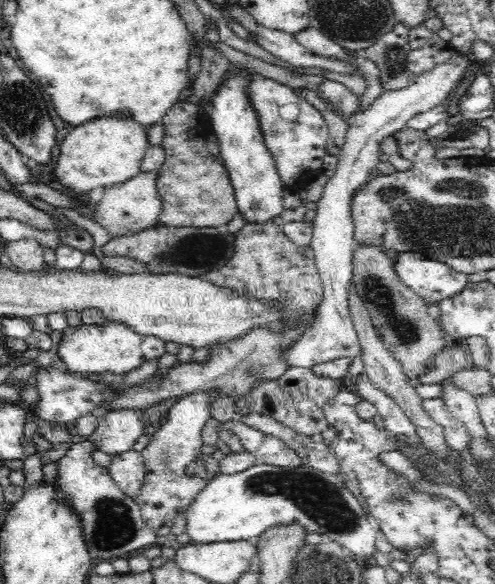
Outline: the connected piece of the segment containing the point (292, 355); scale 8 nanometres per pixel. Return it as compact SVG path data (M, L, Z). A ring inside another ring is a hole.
M453 52L450 60L436 65L433 69L417 76L417 81L411 85L403 87L403 89L383 90L382 94L370 104L367 110L355 112L350 117L347 135L344 146L338 153L338 162L333 175L328 177L320 199L316 203L315 217L312 220L312 238L310 246L314 251L314 262L320 271L320 278L323 284L323 299L318 305L316 312L316 320L313 325L305 329L305 333L293 343L291 349L283 351L283 358L289 362L289 367L306 367L313 368L319 363L349 357L362 357L362 349L359 343L358 333L356 332L351 314L349 313L349 283L353 279L353 256L354 248L358 245L353 239L355 229L353 224L353 216L351 216L351 203L353 203L353 195L355 191L359 191L369 179L371 179L371 169L379 163L379 153L381 153L381 141L385 137L391 137L395 131L403 129L406 123L415 115L429 111L432 107L439 104L446 104L453 92L457 89L464 78L469 65L478 66L475 59L470 53Z

